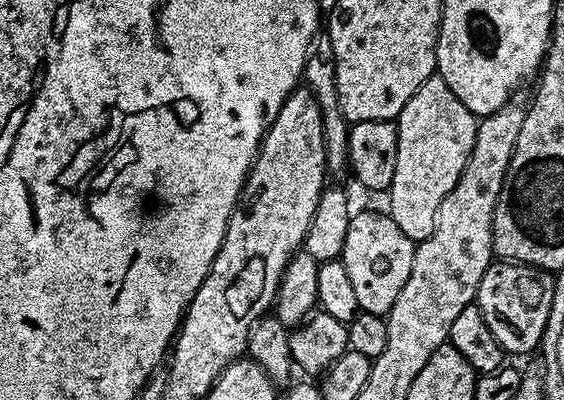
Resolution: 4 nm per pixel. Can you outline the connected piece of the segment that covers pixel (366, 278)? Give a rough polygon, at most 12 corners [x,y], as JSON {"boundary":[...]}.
{"boundary":[[354,211],[339,259],[360,311],[388,317],[415,240],[392,215]]}

